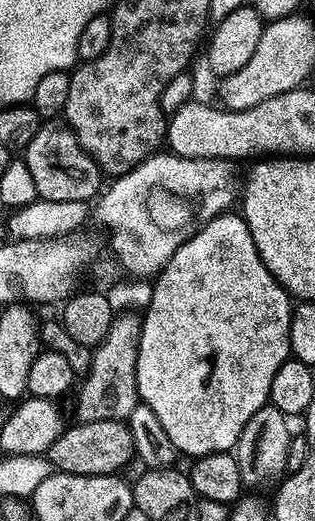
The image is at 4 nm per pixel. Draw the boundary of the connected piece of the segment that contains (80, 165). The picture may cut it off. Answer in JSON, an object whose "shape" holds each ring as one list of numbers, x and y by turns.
{"shape":[[41,122,38,133,34,133,34,141,30,141,30,145,24,148,22,158,34,176,34,185,38,189,39,198,46,201,88,203,101,194,100,167,86,153,76,134,63,122]]}

